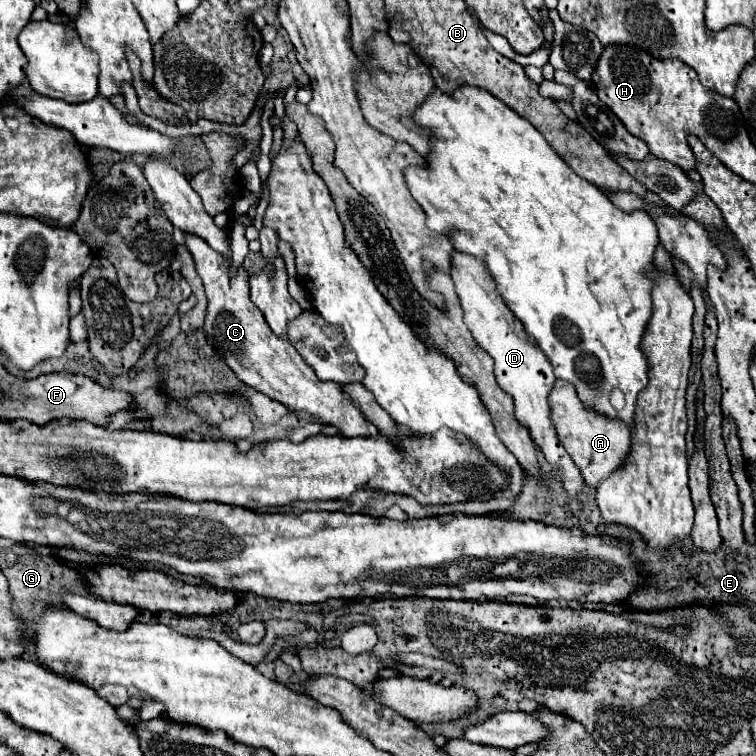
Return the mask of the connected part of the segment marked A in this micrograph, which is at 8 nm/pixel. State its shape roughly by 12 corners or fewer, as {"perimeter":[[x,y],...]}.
{"perimeter":[[566,381],[550,397],[558,437],[588,487],[630,455],[630,431],[588,411]]}

